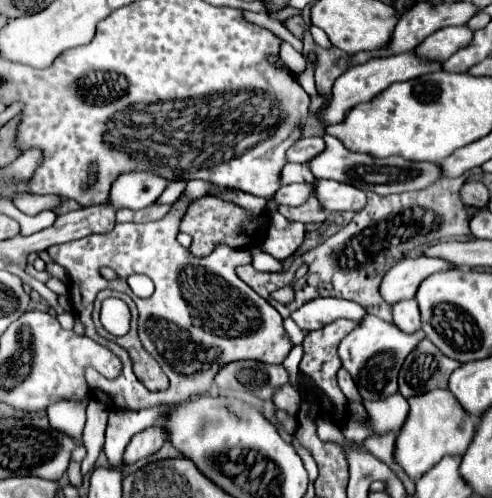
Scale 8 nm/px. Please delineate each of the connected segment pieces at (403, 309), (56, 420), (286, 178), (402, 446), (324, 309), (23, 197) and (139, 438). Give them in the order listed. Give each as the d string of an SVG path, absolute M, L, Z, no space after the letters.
M414 299L410 301L400 301L394 305L394 321L398 329L404 333L416 333L420 329L420 311Z
M58 401L48 407L48 419L52 429L60 429L60 433L68 433L68 437L78 441L86 423L86 407L74 401Z
M288 163L284 165L282 173L280 173L280 181L282 185L290 185L290 183L314 183L314 175L310 173L306 163Z
M436 389L428 391L424 395L416 395L408 399L410 411L396 433L396 445L394 445L394 463L402 467L402 471L410 479L418 479L424 475L428 469L432 469L442 457L446 455L462 455L474 435L476 421L460 407L456 405L458 401L452 397L448 389Z
M316 299L294 311L294 317L298 317L298 327L303 331L320 329L342 317L360 321L364 315L366 311L358 303L346 299Z
M16 193L12 201L26 215L36 215L44 209L54 209L62 203L58 195L32 195L32 193Z
M152 425L152 427L136 433L126 447L124 463L134 463L142 457L156 453L164 445L166 439L168 439L168 431L162 425Z

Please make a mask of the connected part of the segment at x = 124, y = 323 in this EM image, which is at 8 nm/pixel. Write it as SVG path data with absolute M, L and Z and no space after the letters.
M114 297L106 299L102 303L100 321L108 333L120 337L120 335L128 333L128 329L130 329L130 309L120 299L114 299Z

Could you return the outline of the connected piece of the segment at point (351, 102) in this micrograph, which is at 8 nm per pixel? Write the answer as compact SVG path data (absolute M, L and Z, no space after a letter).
M412 51L410 53L402 53L402 55L392 55L392 57L386 57L386 59L370 59L370 61L362 63L362 65L354 65L354 67L350 67L346 73L342 73L336 79L336 83L332 87L332 101L328 103L326 109L320 109L320 113L318 113L320 121L322 121L324 127L340 123L340 121L344 121L346 111L350 111L358 103L370 101L372 97L382 93L388 85L392 85L396 81L416 79L416 77L420 77L424 73L438 71L440 67L442 67L440 63L424 63L424 61L420 61Z

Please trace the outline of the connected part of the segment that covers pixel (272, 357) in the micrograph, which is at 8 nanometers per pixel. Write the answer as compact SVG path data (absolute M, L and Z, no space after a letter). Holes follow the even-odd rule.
M188 181L182 195L170 207L170 211L152 223L116 223L110 233L102 235L88 235L84 239L68 241L62 245L52 245L48 255L62 265L72 283L68 293L74 303L74 311L80 315L86 331L92 333L92 303L102 289L114 289L128 293L140 311L140 341L144 349L154 355L160 363L164 373L170 379L170 387L162 393L152 391L130 391L130 373L120 373L118 379L106 379L94 369L86 369L86 381L92 395L108 407L118 409L146 409L158 403L180 403L190 401L200 395L206 395L214 375L230 361L238 359L256 359L266 363L282 363L288 353L292 351L294 343L284 331L280 313L264 301L252 287L248 287L240 277L236 277L236 267L250 263L248 251L214 251L214 255L206 259L198 259L190 253L190 249L178 245L176 235L179 233L180 221L192 205L192 201L214 195L224 201L230 201L238 207L250 212L252 216L259 216L266 210L266 199L258 199L254 195L220 189L206 181ZM102 267L114 269L118 275L114 281L108 281L100 275ZM134 273L148 275L154 281L154 293L148 299L140 299L132 293L126 279ZM182 293L196 293L196 319L198 329L194 325L194 317L190 305L182 297ZM204 309L212 309L212 327L218 325L218 335L214 331L204 329Z

